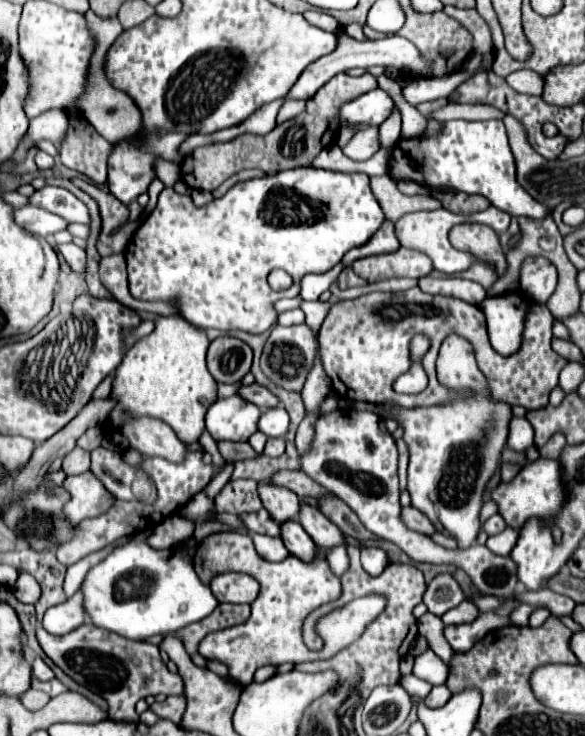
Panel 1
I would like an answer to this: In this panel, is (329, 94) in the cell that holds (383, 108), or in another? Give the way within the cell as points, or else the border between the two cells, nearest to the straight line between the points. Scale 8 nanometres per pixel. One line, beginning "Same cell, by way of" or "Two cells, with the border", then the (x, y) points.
Two cells, with the border (341, 128), (338, 119), (340, 107), (345, 102), (351, 101), (353, 98), (379, 87)

